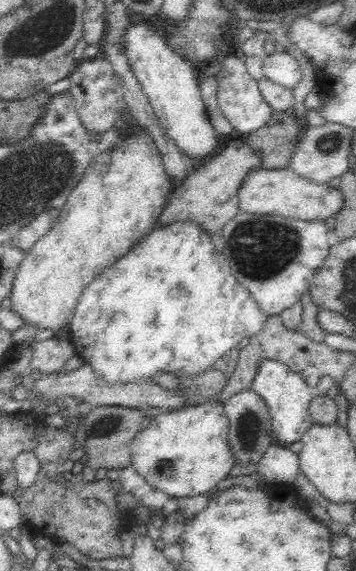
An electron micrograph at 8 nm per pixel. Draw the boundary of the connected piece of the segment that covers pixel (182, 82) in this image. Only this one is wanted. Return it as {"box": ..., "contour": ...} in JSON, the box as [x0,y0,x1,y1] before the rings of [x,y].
{"box":[122,18,220,161],"contour":[[[134,18],[130,25],[126,27],[126,31],[122,35],[122,50],[124,50],[124,58],[130,64],[130,70],[134,72],[135,79],[138,80],[146,98],[149,99],[155,117],[160,126],[165,129],[165,134],[176,143],[180,152],[190,156],[190,159],[198,161],[209,159],[218,148],[220,134],[214,130],[206,115],[207,109],[201,97],[199,81],[194,77],[194,67],[185,58],[178,55],[162,35],[156,33],[145,21],[139,18]]]}

